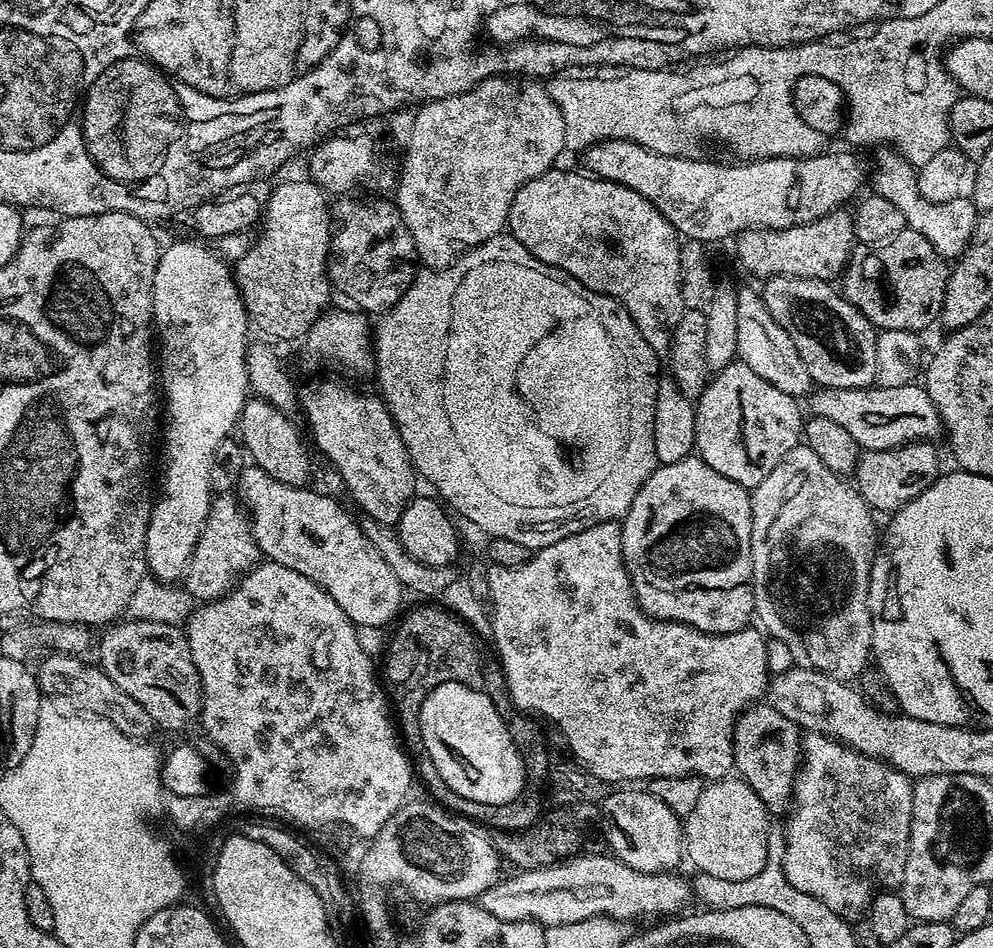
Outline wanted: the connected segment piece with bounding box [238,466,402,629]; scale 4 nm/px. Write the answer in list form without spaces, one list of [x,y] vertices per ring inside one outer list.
[[[245,467],[238,477],[238,499],[250,521],[254,542],[271,563],[298,570],[298,574],[322,586],[322,590],[326,590],[330,598],[334,598],[334,602],[342,606],[346,618],[350,618],[361,629],[380,628],[383,624],[390,623],[400,608],[402,594],[398,578],[394,578],[394,570],[390,570],[390,566],[382,562],[382,554],[374,550],[355,519],[352,520],[346,511],[338,508],[334,499],[311,492],[310,489],[308,486],[292,488],[270,478],[270,474],[266,474],[261,468]]]

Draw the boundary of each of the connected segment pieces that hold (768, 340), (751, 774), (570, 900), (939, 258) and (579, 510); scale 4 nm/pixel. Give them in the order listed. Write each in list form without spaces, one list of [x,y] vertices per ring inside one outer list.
[[[752,288],[739,289],[736,292],[738,302],[738,350],[736,351],[739,363],[750,366],[758,378],[766,378],[778,390],[797,398],[807,397],[813,391],[814,381],[806,370],[806,362],[798,354],[790,334],[766,310],[764,297],[759,291]]]
[[[757,702],[745,707],[737,715],[732,726],[732,758],[735,771],[773,813],[783,813],[789,807],[801,756],[801,729],[771,704]]]
[[[604,852],[585,853],[559,864],[533,869],[512,878],[505,877],[484,891],[476,898],[481,911],[499,920],[533,920],[549,928],[596,916],[608,916],[621,922],[650,913],[672,916],[679,913],[692,896],[689,883],[676,877],[675,873],[636,871]]]
[[[915,226],[902,229],[872,252],[860,264],[860,272],[868,281],[861,286],[864,296],[876,296],[872,304],[863,305],[864,317],[880,330],[910,330],[917,334],[931,320],[935,321],[944,305],[946,282],[950,271],[941,249],[936,248]]]
[[[510,234],[495,236],[484,244],[477,244],[476,247],[467,249],[463,254],[457,255],[448,268],[421,271],[417,276],[415,273],[411,277],[410,283],[404,289],[404,295],[400,297],[398,303],[379,317],[380,329],[377,327],[374,332],[374,368],[377,373],[380,371],[381,390],[379,389],[379,391],[382,393],[384,403],[392,411],[392,417],[396,419],[396,425],[402,434],[402,442],[408,447],[408,455],[412,457],[413,469],[423,479],[425,476],[440,491],[441,497],[439,496],[439,499],[445,505],[452,504],[453,509],[451,508],[451,511],[453,513],[461,512],[470,523],[477,524],[484,532],[489,532],[487,534],[489,537],[509,540],[510,542],[522,542],[522,546],[533,550],[550,546],[562,538],[578,534],[592,526],[623,521],[624,515],[628,513],[634,498],[638,494],[638,490],[642,490],[646,478],[650,478],[650,474],[658,467],[654,454],[654,402],[656,401],[658,382],[662,375],[662,369],[660,369],[660,364],[662,368],[661,357],[650,346],[650,342],[646,342],[646,338],[642,338],[638,326],[634,326],[632,314],[627,312],[624,305],[618,303],[614,296],[603,296],[600,292],[590,290],[585,284],[578,282],[576,278],[566,274],[560,268],[543,264],[541,260],[534,258],[534,254],[530,254],[526,250],[526,246],[522,246],[520,240],[515,240]]]

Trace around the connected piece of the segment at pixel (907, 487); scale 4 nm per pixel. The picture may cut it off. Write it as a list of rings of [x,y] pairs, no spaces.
[[[913,442],[901,444],[898,448],[887,448],[881,452],[865,451],[856,464],[854,486],[860,491],[860,496],[868,503],[869,508],[877,513],[896,512],[940,479],[942,469],[936,446],[932,442]]]

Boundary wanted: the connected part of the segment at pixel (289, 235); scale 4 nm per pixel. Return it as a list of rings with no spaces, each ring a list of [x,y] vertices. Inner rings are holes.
[[[311,178],[288,180],[285,184],[278,185],[277,188],[269,194],[268,200],[266,196],[266,203],[262,208],[262,225],[264,224],[264,229],[258,234],[255,233],[245,257],[234,264],[234,279],[236,287],[240,290],[240,296],[244,299],[244,309],[247,310],[251,323],[255,325],[255,327],[257,324],[268,336],[277,336],[280,340],[292,340],[295,336],[297,336],[297,338],[303,337],[305,333],[307,333],[312,321],[320,315],[322,309],[327,305],[324,303],[328,300],[328,292],[330,293],[330,281],[328,279],[328,258],[330,253],[328,247],[332,241],[332,224],[330,223],[330,204],[327,204],[324,198],[326,199],[324,188]]]

